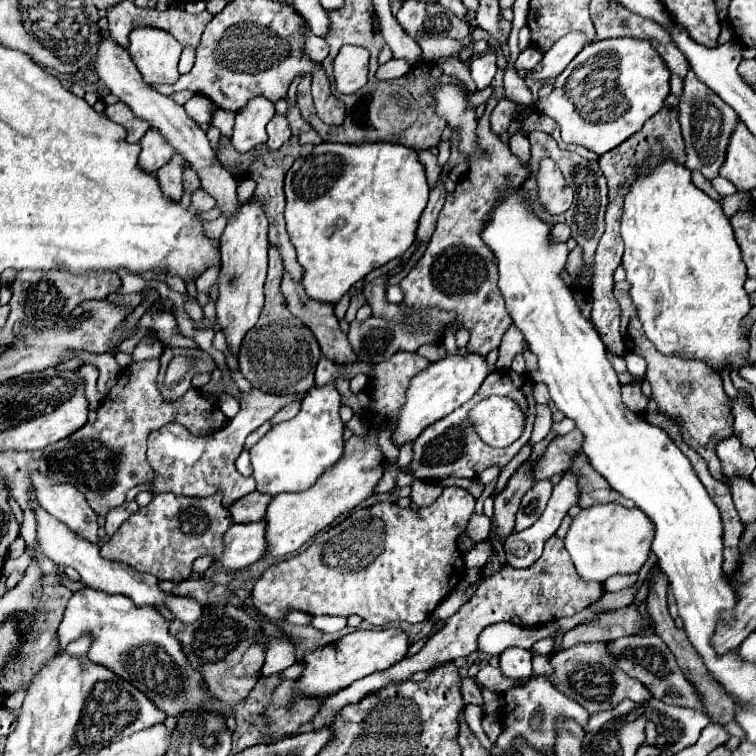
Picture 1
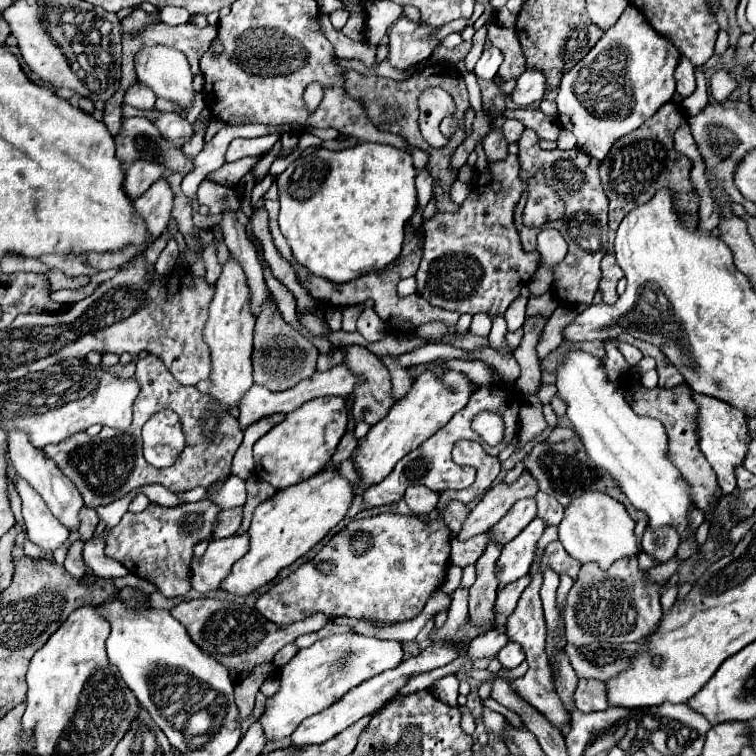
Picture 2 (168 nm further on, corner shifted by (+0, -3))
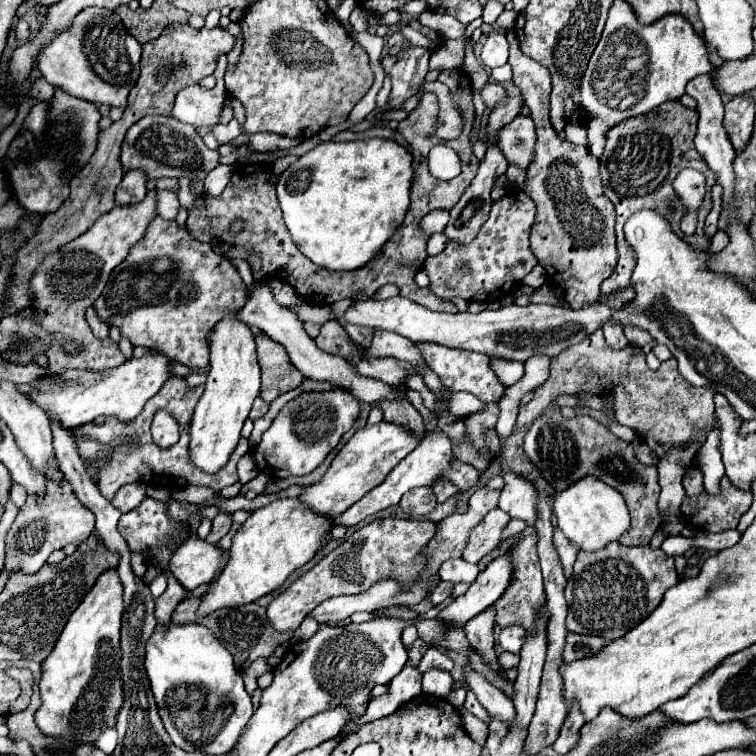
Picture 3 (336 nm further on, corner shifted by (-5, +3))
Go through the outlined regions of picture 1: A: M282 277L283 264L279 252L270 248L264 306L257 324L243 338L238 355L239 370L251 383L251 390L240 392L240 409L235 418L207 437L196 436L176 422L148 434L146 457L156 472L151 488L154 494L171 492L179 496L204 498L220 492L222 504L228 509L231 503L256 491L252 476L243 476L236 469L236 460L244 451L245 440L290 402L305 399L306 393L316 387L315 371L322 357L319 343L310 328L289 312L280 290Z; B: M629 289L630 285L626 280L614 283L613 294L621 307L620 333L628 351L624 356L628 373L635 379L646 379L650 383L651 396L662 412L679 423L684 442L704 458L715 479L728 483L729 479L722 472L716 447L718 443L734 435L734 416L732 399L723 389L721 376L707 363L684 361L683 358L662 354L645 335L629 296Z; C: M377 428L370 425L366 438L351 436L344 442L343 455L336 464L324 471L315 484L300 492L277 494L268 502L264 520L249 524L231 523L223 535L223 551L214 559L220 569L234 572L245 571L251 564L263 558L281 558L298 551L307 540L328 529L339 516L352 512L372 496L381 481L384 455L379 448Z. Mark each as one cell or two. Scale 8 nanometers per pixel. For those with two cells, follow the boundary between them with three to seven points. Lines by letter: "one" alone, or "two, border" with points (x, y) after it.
A: two, border (251, 385), (257, 386), (269, 393), (305, 393)
B: two, border (628, 352), (633, 351), (643, 358), (646, 363), (646, 378)
C: two, border (264, 520), (266, 549), (262, 557)

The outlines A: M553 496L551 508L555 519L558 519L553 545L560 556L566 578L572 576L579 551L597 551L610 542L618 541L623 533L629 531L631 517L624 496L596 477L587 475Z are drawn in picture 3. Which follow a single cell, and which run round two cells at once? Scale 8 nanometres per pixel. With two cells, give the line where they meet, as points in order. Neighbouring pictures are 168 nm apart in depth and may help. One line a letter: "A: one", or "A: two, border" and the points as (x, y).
A: two, border (557, 528), (569, 540), (581, 550)

